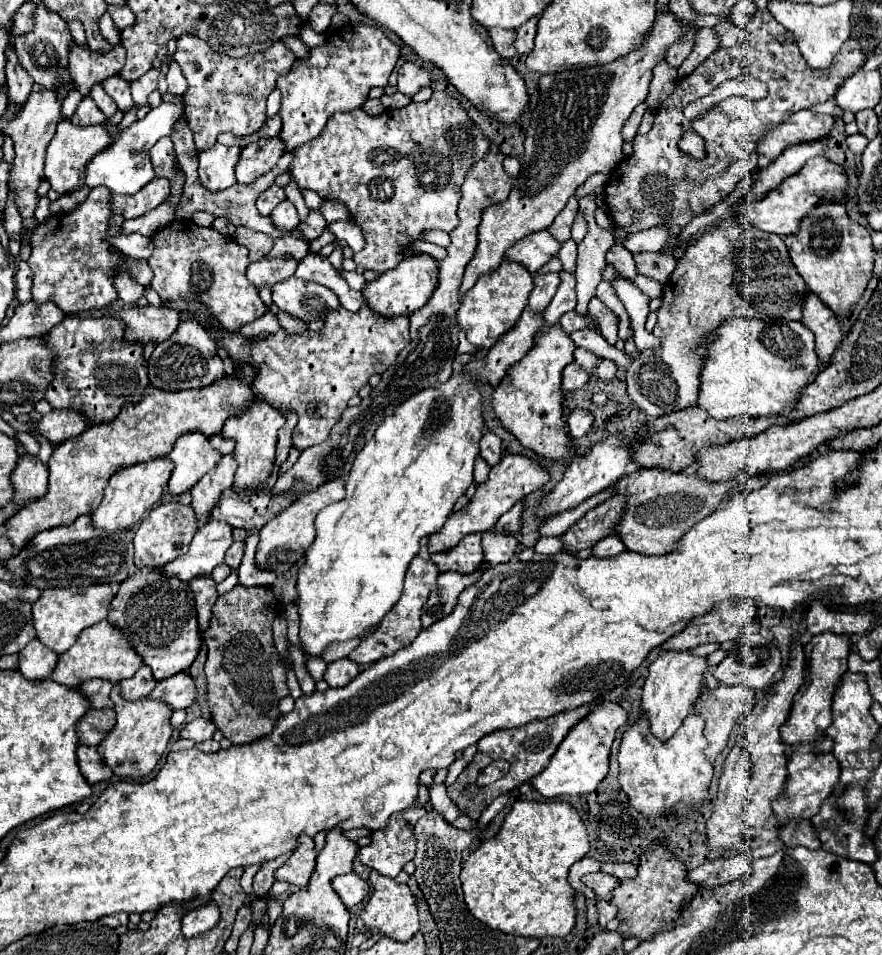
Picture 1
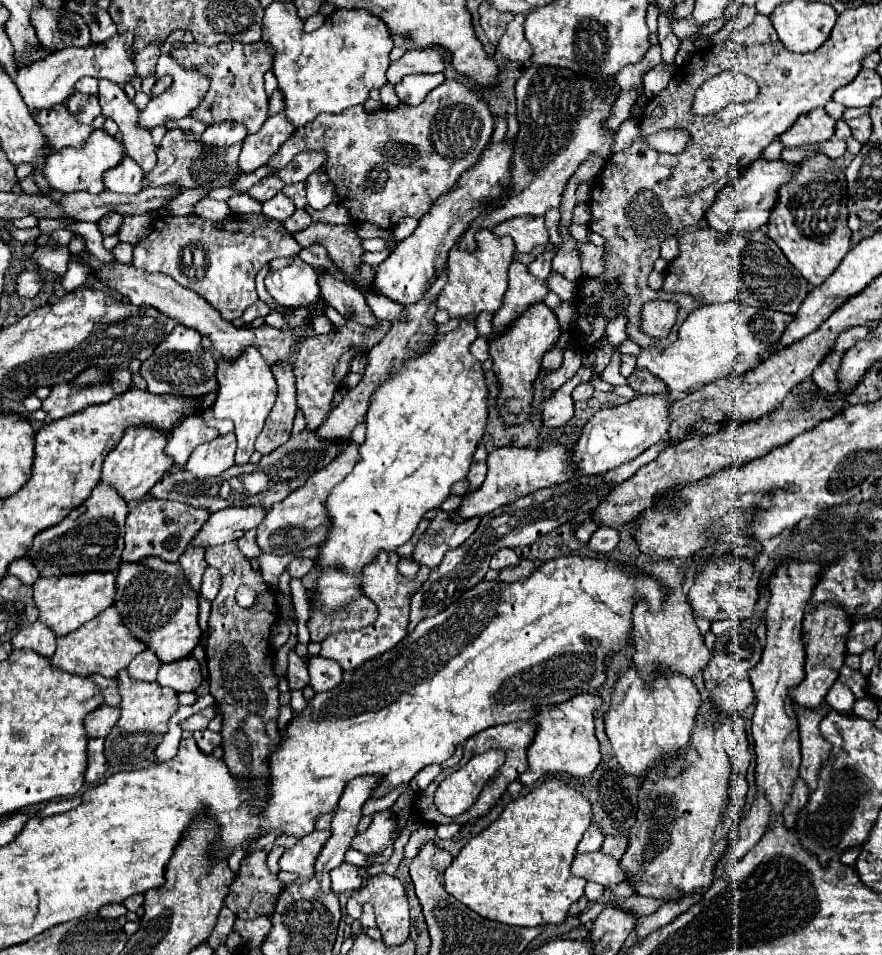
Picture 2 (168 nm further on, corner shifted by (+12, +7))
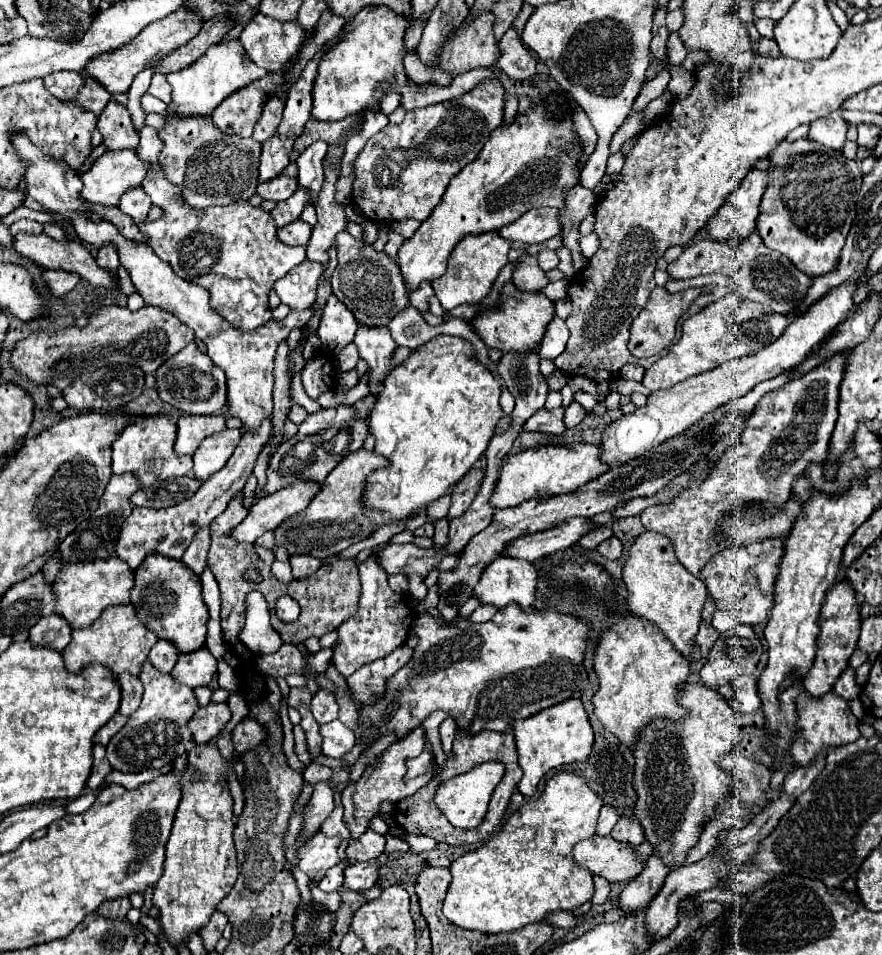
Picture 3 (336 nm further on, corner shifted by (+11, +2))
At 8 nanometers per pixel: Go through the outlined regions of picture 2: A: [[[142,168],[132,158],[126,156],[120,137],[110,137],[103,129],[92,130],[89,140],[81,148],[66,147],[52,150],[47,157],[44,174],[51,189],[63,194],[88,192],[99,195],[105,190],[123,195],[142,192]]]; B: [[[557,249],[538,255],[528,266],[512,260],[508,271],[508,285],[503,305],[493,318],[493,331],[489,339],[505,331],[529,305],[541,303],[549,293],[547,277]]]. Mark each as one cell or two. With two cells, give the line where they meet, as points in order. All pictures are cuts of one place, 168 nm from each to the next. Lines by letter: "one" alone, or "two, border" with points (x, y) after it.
A: two, border (125, 154), (118, 164), (110, 168), (102, 176), (106, 189)
B: two, border (527, 266), (527, 270), (532, 275), (538, 279), (546, 280)

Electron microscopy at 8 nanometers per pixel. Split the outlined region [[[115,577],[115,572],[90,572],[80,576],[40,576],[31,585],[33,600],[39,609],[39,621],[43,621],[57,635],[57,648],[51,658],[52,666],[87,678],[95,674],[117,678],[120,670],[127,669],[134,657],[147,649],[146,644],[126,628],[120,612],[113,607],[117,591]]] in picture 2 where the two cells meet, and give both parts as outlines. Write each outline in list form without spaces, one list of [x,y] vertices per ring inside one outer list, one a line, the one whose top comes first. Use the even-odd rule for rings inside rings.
[[[90,572],[80,576],[53,576],[38,578],[33,585],[33,600],[39,609],[39,621],[63,637],[94,619],[101,611],[114,606],[116,595],[115,572]]]
[[[110,606],[72,633],[57,637],[57,648],[51,662],[55,668],[87,678],[95,674],[117,678],[120,670],[127,669],[134,657],[144,649],[147,649],[146,644],[132,635],[126,628],[120,612]]]

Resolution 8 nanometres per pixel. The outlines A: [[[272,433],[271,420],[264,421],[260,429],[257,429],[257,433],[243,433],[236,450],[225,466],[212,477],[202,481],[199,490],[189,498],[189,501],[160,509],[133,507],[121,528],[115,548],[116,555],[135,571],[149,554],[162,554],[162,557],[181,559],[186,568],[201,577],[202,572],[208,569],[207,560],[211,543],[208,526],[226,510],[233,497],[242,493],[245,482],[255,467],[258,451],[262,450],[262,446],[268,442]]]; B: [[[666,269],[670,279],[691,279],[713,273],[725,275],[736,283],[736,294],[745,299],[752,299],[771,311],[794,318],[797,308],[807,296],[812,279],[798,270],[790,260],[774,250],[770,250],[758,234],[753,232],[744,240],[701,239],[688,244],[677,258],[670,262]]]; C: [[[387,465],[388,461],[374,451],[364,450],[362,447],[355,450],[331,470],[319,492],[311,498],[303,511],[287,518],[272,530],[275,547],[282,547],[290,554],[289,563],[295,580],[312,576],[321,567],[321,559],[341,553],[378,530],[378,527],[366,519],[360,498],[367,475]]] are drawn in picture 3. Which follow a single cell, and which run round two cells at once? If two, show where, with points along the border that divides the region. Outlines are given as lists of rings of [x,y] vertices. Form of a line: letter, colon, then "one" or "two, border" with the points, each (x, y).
A: two, border (207, 527), (204, 526), (196, 533), (180, 555), (181, 558)
B: one
C: two, border (290, 555), (309, 554), (320, 559)

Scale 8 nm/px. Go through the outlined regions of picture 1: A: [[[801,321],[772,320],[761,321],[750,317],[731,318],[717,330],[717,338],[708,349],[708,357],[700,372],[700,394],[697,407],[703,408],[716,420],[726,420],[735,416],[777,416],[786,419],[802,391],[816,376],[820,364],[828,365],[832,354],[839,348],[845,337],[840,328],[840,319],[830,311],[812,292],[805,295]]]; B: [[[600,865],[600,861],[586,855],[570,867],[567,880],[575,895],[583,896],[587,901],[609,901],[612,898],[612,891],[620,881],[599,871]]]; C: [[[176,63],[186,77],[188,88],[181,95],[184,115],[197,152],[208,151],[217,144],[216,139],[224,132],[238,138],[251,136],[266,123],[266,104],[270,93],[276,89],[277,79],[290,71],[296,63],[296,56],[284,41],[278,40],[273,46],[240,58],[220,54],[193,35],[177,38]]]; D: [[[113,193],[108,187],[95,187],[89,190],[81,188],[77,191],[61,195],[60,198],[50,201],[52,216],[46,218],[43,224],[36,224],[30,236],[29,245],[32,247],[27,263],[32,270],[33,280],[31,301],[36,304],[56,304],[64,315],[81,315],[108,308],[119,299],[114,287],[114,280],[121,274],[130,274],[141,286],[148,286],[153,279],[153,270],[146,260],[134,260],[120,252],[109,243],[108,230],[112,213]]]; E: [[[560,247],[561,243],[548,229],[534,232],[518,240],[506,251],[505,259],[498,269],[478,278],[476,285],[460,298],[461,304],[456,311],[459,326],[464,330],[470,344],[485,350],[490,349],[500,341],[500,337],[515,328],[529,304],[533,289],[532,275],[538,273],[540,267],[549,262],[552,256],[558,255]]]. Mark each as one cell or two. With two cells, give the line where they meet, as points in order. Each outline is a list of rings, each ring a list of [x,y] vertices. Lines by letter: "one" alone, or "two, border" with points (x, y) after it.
A: two, border (801, 320), (814, 337), (814, 349), (821, 363)
B: two, border (598, 871), (589, 872), (581, 878), (581, 881), (596, 898)
C: one
D: two, border (88, 190), (87, 196), (71, 209), (52, 215)
E: two, border (504, 259), (519, 263), (531, 275)

